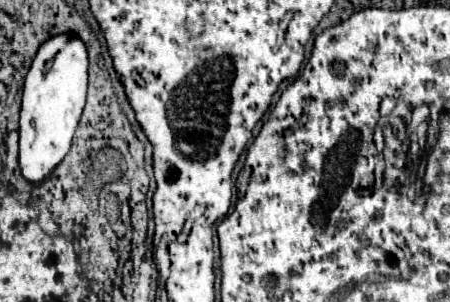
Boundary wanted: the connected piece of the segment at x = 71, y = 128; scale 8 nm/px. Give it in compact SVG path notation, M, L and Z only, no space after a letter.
M57 35L45 41L25 77L23 107L19 123L19 167L21 175L41 185L63 161L79 125L87 95L87 47L79 37Z

